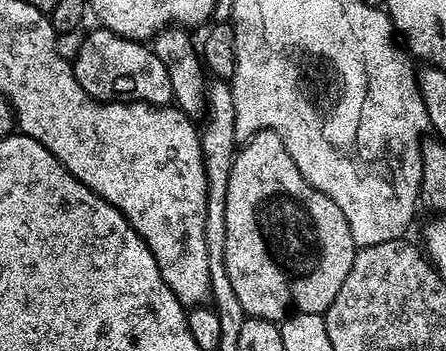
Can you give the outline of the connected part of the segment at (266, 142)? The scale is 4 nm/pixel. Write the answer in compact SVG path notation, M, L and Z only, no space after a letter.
M260 130L238 149L237 158L231 164L231 180L227 180L227 212L225 215L227 216L227 275L231 278L231 285L235 288L239 303L245 309L246 315L278 324L284 322L292 313L324 315L331 300L339 296L339 288L343 288L343 282L347 280L347 274L351 272L351 264L359 248L351 240L351 228L347 224L347 216L339 212L335 200L323 196L323 192L319 192L319 188L310 184L303 176L303 172L299 172L299 168L295 168L295 160L291 160L291 152L287 152L283 140L274 130Z

